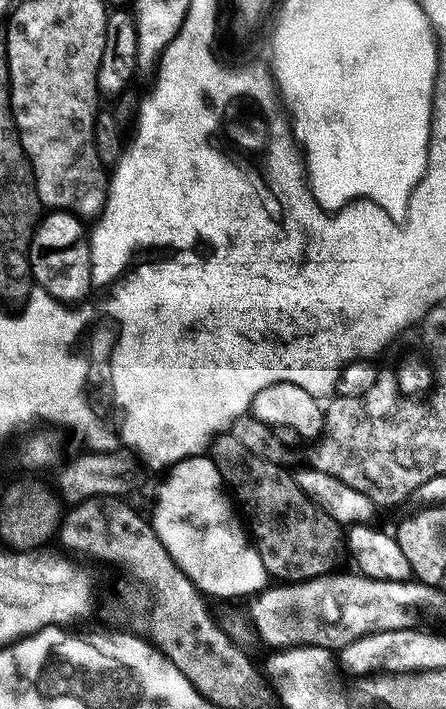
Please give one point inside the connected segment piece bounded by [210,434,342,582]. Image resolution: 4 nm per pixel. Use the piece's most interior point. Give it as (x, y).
(297, 540)

